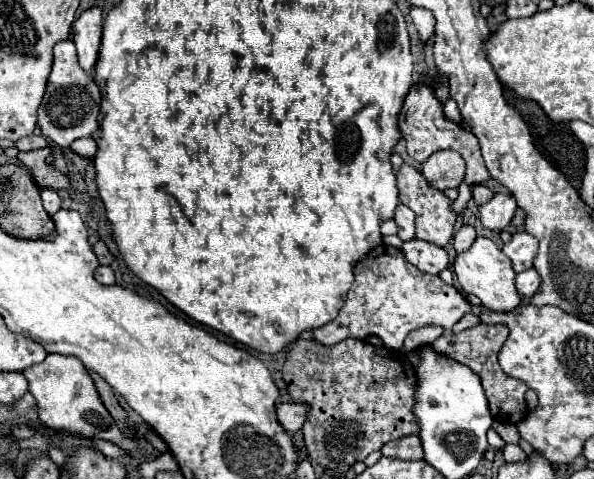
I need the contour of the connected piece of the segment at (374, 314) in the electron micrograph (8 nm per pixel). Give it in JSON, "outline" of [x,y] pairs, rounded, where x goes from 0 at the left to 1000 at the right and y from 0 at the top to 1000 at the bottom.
{"outline":[[[635,511],[631,520],[621,524],[621,532],[614,532],[598,557],[594,557],[594,570],[598,570],[598,587],[591,595],[591,603],[584,608],[584,624],[581,624],[581,637],[574,641],[567,666],[547,674],[547,683],[537,683],[537,687],[527,687],[527,708],[534,716],[544,716],[544,720],[564,720],[577,708],[588,708],[588,704],[598,704],[598,708],[618,708],[621,699],[635,699],[638,708],[645,708],[645,716],[658,729],[675,729],[682,704],[705,687],[705,683],[719,683],[719,678],[739,678],[746,687],[759,687],[783,653],[793,649],[790,633],[783,628],[783,620],[763,599],[763,595],[749,595],[742,587],[742,578],[736,574],[722,574],[722,570],[712,570],[705,566],[699,553],[692,553],[678,524],[675,520],[665,520],[665,516],[655,516],[655,511]]]}

